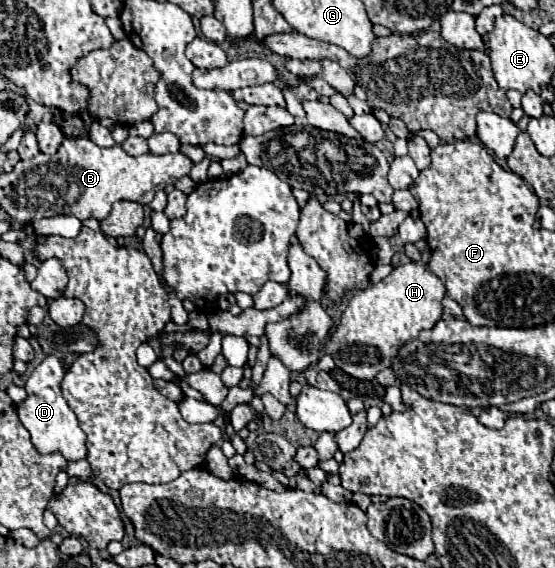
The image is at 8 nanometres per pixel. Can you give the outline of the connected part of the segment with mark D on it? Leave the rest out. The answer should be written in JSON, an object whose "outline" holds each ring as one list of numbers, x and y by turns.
{"outline":[[48,355,32,371,32,375,28,377,28,381,24,385,28,397,18,405,18,417,20,417,22,425,28,429,32,443,40,453,60,451,68,461,76,461,76,459,86,457,86,437,78,425,76,415,72,413,72,409,68,407,68,403,62,397,62,389,60,389,62,377,64,377,62,363,54,355]]}

